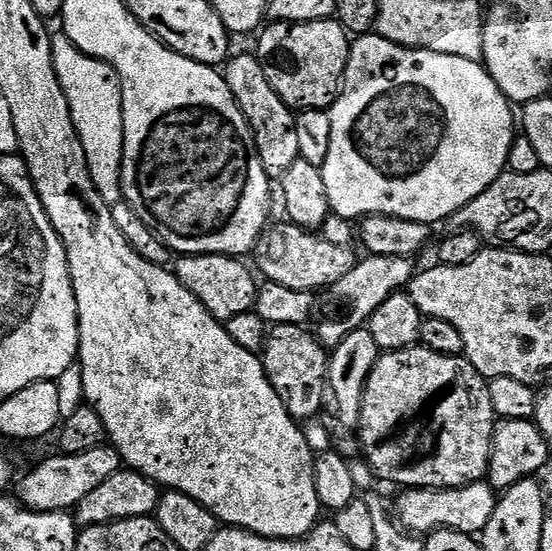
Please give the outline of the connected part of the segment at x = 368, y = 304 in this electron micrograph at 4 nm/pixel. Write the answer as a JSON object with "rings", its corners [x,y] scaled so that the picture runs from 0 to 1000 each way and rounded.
{"rings":[[[665,461],[663,470],[650,468],[641,479],[638,495],[616,503],[605,521],[596,523],[594,535],[600,535],[612,550],[627,555],[627,566],[614,579],[591,579],[578,593],[572,593],[572,606],[583,628],[603,633],[630,612],[630,604],[650,599],[668,581],[674,566],[688,561],[696,546],[716,528],[726,528],[741,515],[754,497],[752,472],[732,466],[688,466],[687,463]]]}

